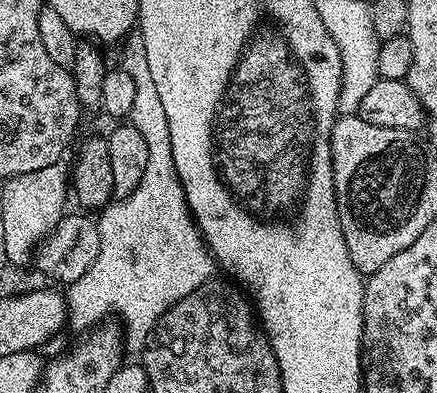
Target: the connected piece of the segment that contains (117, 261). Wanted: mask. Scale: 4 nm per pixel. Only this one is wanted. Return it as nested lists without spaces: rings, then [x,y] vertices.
[[[139,31],[130,32],[129,36],[124,38],[123,46],[125,50],[121,53],[120,68],[127,71],[127,75],[131,75],[131,79],[135,79],[135,103],[131,103],[131,111],[128,115],[128,120],[135,127],[135,131],[139,131],[139,135],[143,135],[143,140],[147,143],[147,171],[143,171],[143,179],[139,179],[139,187],[135,187],[135,191],[130,197],[123,197],[114,200],[112,203],[105,206],[100,214],[99,220],[96,222],[97,230],[101,236],[101,250],[99,251],[95,263],[91,263],[91,267],[84,273],[78,281],[72,282],[68,286],[67,292],[67,309],[70,314],[82,313],[85,317],[101,317],[103,319],[107,313],[118,313],[121,316],[120,324],[123,326],[123,345],[126,350],[137,349],[136,351],[144,350],[146,341],[149,340],[149,332],[155,327],[155,323],[170,307],[179,299],[183,299],[205,284],[214,276],[215,262],[212,253],[209,252],[200,229],[197,227],[196,221],[193,220],[192,213],[189,212],[189,202],[185,199],[185,187],[177,177],[175,171],[175,163],[171,155],[171,141],[169,139],[169,128],[167,127],[167,115],[163,112],[163,103],[159,100],[159,91],[155,91],[155,79],[151,79],[151,67],[147,67],[147,47],[143,43],[143,35]]]

